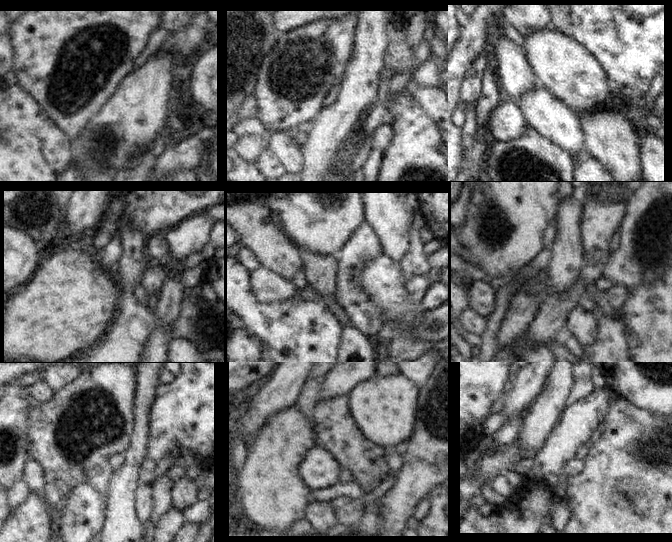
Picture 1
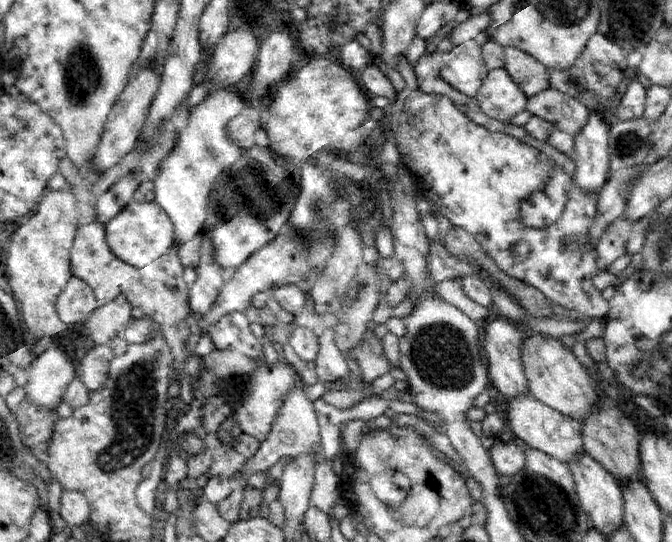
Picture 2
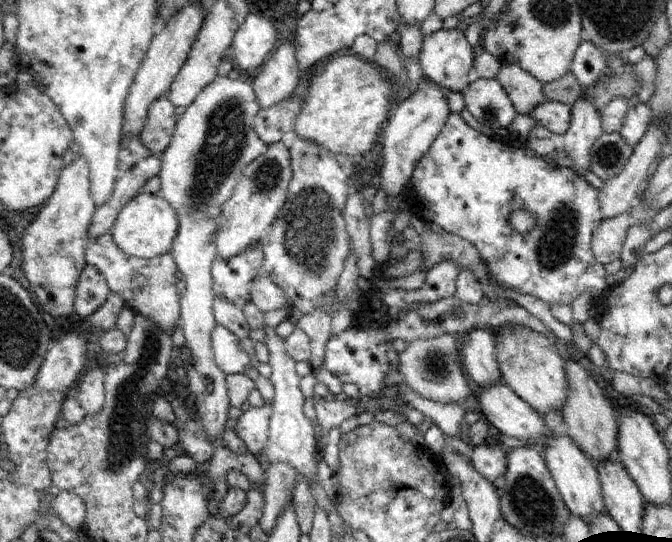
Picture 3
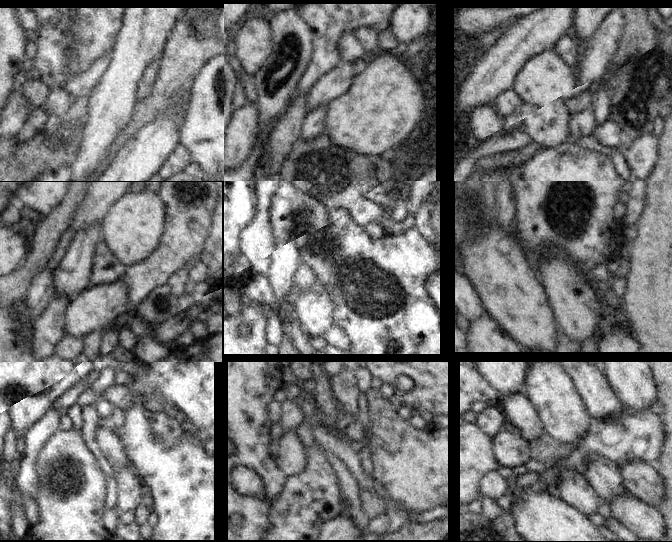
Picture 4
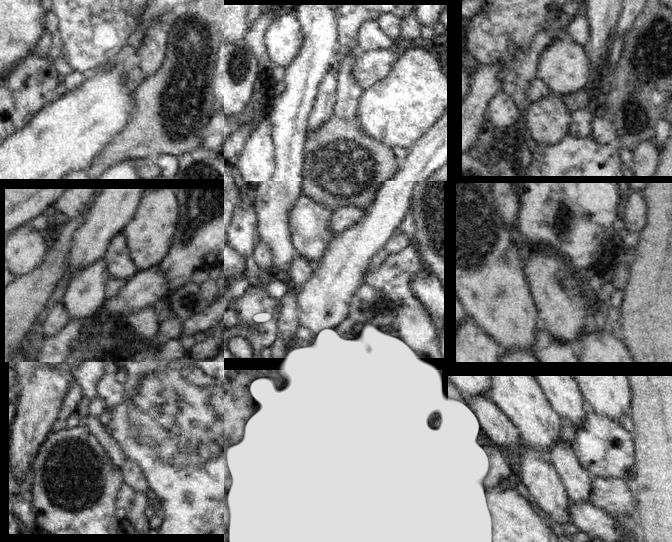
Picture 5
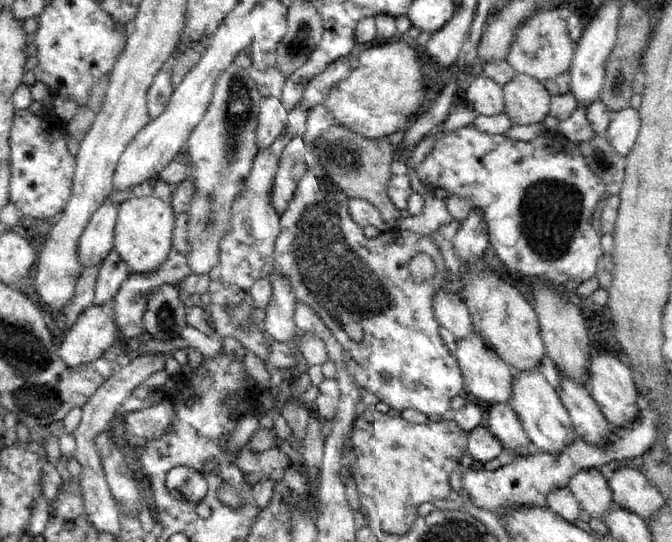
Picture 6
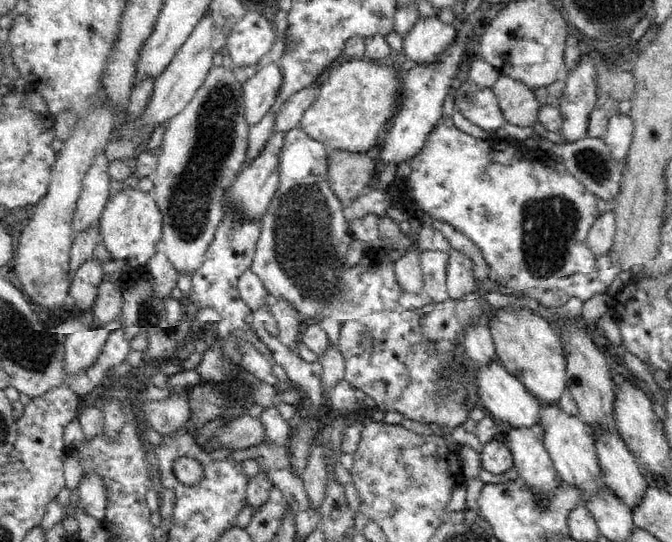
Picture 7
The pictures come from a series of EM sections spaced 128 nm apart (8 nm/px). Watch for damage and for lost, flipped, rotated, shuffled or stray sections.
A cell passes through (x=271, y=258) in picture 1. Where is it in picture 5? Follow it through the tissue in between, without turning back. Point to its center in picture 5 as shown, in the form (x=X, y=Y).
(x=549, y=121)

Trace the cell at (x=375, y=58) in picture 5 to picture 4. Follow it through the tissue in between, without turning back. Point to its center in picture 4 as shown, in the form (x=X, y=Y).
(x=335, y=84)

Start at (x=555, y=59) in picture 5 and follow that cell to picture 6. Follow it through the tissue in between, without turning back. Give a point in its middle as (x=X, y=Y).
(x=544, y=50)

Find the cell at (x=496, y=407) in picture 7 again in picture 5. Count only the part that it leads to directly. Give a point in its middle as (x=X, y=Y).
(x=478, y=355)

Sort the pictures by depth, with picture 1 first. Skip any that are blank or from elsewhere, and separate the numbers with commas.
1, 2, 3, 7, 6, 4, 5

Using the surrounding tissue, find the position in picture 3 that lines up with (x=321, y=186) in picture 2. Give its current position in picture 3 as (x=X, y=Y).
(x=310, y=193)

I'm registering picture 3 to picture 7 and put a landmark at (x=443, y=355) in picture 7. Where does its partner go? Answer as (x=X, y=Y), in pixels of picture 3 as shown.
(x=432, y=356)

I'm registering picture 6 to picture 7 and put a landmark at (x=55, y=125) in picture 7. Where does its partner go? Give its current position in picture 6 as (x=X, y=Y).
(x=69, y=136)

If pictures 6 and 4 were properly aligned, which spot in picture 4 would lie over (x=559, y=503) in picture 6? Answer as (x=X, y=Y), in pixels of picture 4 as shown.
(x=583, y=508)

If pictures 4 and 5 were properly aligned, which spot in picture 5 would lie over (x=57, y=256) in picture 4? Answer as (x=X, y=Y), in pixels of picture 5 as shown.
(x=73, y=258)

